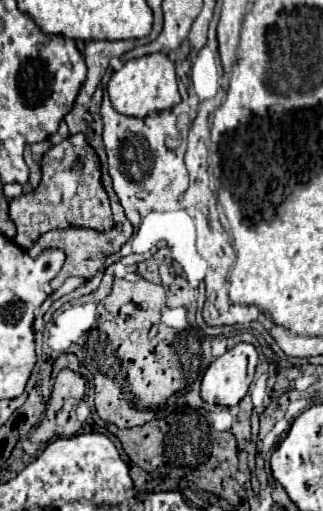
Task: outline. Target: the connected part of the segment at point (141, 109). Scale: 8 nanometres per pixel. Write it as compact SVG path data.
M149 54L141 58L133 58L123 64L121 70L117 70L109 84L107 94L111 98L111 106L129 116L147 116L151 112L161 112L167 108L173 108L181 102L179 90L177 90L177 76L175 76L175 64L169 60L167 54Z

